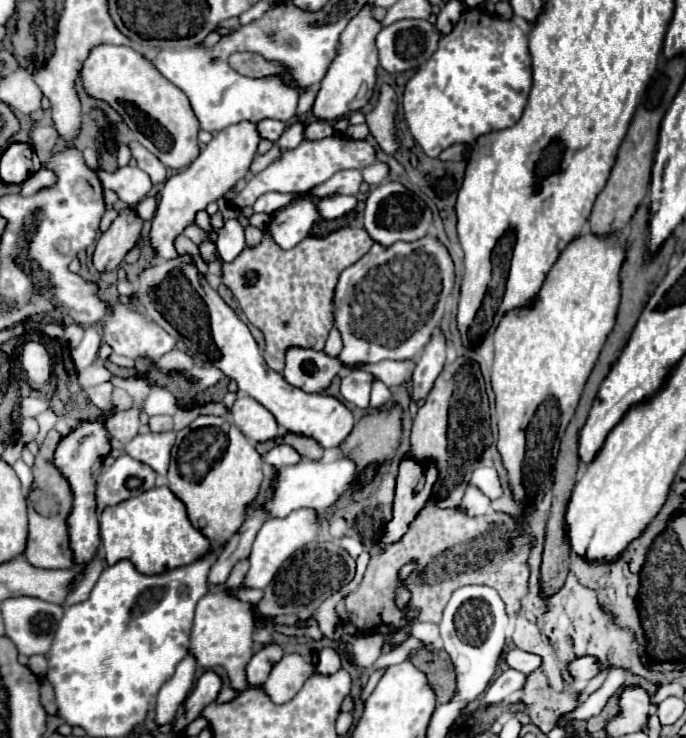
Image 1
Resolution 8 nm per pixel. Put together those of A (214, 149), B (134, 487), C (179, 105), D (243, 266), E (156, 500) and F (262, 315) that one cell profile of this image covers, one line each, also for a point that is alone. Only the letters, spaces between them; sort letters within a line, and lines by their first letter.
A
B
C
D F
E

